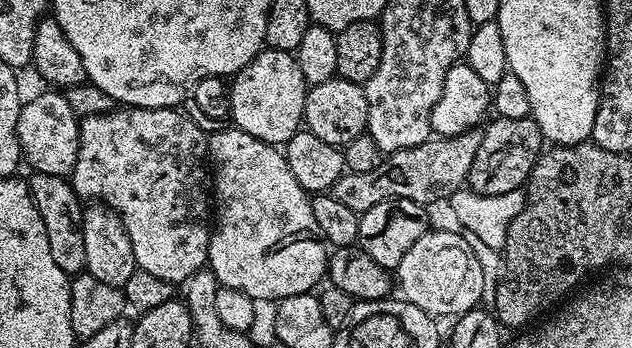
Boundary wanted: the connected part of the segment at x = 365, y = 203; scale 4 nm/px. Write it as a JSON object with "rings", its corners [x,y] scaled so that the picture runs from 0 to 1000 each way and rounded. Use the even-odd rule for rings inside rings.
{"rings":[[[761,365],[742,368],[734,385],[687,391],[665,408],[665,420],[616,440],[595,489],[581,489],[578,500],[547,494],[528,526],[525,557],[532,580],[568,615],[589,603],[589,592],[609,575],[650,575],[669,592],[682,592],[691,575],[710,578],[714,557],[733,549],[744,514],[763,382]]]}

